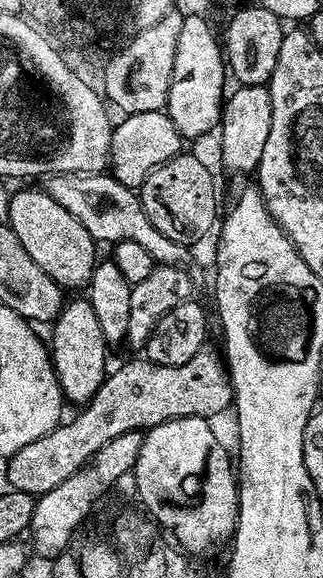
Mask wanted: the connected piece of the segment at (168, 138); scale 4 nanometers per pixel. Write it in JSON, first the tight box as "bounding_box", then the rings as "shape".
{"bounding_box":[109,110,183,189],"shape":[[[164,110],[125,115],[122,120],[122,123],[118,122],[113,128],[109,167],[114,179],[128,187],[140,189],[154,169],[182,154],[183,140]]]}

